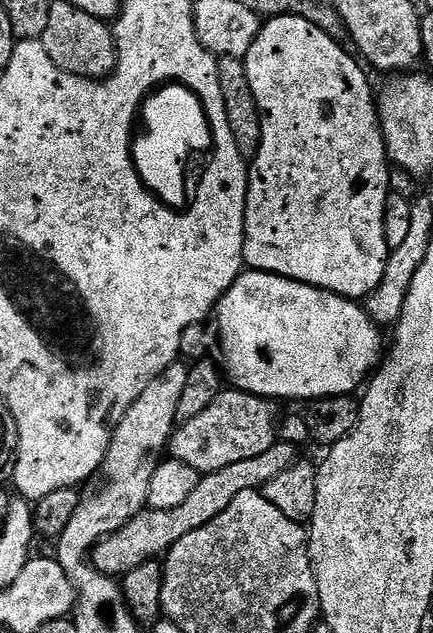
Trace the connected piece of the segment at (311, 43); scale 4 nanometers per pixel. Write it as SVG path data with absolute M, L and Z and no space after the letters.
M274 16L262 23L261 33L255 38L251 50L243 58L247 78L255 94L257 108L261 111L261 145L256 156L248 165L249 185L245 203L245 262L252 271L270 272L300 284L310 284L313 288L321 288L324 292L334 292L337 296L361 302L372 294L375 286L379 286L379 282L383 282L383 270L389 261L391 249L387 246L383 234L383 214L385 203L391 194L391 188L389 188L391 161L385 150L385 136L381 133L375 92L373 96L372 90L369 89L369 80L365 77L366 69L356 59L353 61L341 47L338 41L323 34L319 26L311 26L311 22L303 18Z

